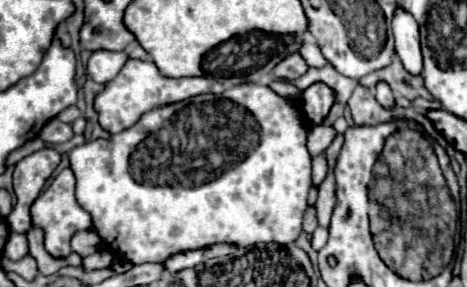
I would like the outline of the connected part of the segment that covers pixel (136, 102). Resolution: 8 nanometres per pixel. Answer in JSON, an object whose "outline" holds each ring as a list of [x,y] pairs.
{"outline":[[[127,60],[123,70],[117,74],[117,78],[107,82],[107,86],[95,96],[93,108],[99,114],[101,128],[107,130],[109,134],[119,134],[119,132],[131,128],[141,118],[141,114],[145,114],[153,108],[175,104],[185,98],[207,94],[207,92],[221,94],[223,88],[213,78],[205,78],[205,76],[201,76],[201,78],[165,78],[159,74],[157,66],[151,60]]]}

